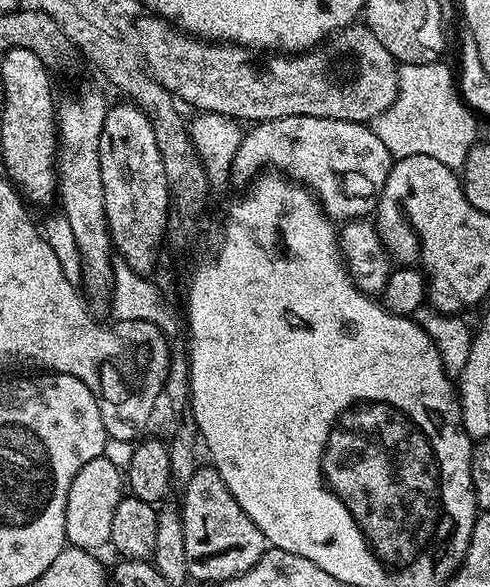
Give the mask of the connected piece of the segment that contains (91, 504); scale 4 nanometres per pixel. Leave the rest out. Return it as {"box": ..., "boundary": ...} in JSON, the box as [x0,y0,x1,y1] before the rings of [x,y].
{"box":[65,458,124,552],"boundary":[[[94,458],[83,465],[73,478],[69,495],[66,496],[65,530],[68,545],[88,552],[97,552],[99,548],[106,547],[111,541],[113,515],[124,492],[122,471],[111,460]]]}

